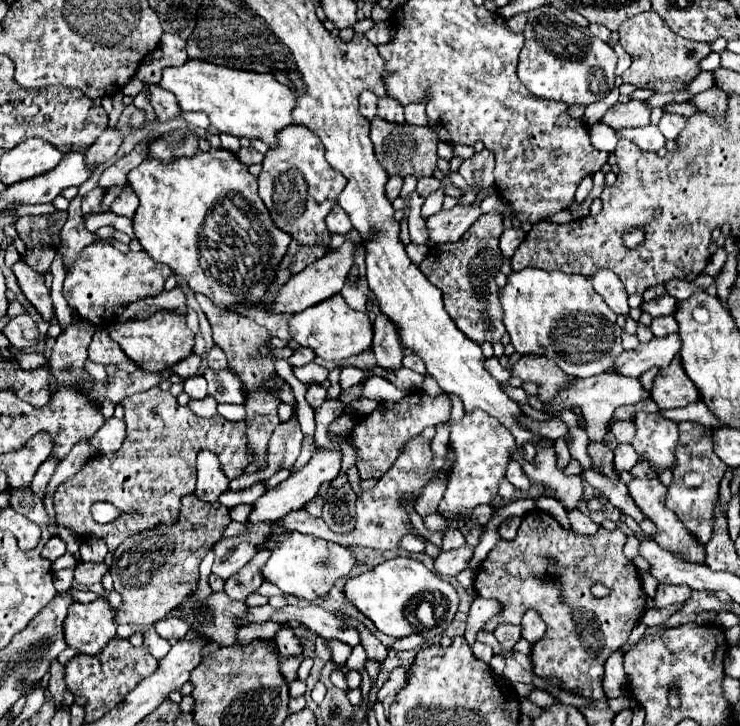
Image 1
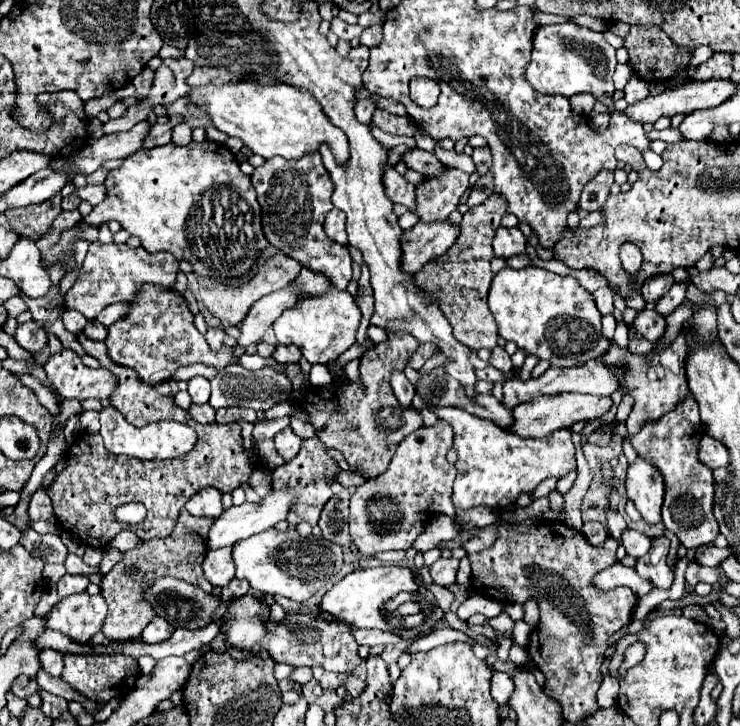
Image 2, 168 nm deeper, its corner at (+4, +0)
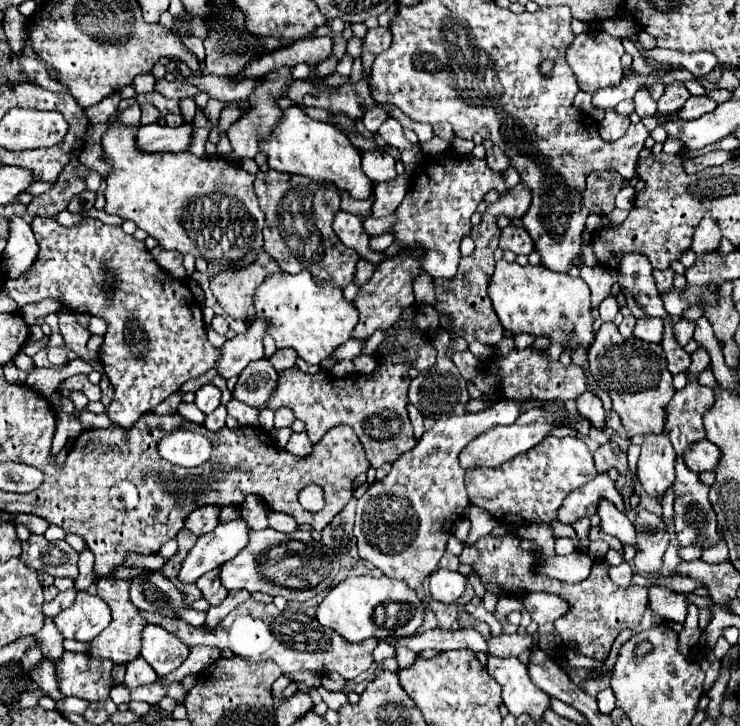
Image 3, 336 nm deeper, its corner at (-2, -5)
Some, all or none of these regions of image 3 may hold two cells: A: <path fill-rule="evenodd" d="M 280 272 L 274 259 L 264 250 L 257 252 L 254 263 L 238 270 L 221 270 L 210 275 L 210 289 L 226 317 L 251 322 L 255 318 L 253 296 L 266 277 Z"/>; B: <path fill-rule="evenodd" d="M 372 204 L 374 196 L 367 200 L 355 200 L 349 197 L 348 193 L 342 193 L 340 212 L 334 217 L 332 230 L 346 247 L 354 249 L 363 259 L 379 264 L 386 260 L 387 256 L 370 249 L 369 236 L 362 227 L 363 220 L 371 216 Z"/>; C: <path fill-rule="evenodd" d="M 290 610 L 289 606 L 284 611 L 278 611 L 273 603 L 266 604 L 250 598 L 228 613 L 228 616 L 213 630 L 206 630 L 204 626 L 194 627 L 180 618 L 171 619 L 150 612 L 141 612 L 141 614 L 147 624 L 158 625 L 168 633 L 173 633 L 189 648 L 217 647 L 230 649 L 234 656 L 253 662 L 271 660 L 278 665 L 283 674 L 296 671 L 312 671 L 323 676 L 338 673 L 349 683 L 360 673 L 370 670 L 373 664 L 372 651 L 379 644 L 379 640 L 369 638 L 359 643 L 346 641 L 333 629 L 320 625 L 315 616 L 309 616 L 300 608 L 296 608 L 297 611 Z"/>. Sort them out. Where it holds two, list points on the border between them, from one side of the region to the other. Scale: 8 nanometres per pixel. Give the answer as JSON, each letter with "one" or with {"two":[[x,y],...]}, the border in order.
{"A":"one","B":{"two":[[340,210],[353,213],[362,220]]},"C":"one"}

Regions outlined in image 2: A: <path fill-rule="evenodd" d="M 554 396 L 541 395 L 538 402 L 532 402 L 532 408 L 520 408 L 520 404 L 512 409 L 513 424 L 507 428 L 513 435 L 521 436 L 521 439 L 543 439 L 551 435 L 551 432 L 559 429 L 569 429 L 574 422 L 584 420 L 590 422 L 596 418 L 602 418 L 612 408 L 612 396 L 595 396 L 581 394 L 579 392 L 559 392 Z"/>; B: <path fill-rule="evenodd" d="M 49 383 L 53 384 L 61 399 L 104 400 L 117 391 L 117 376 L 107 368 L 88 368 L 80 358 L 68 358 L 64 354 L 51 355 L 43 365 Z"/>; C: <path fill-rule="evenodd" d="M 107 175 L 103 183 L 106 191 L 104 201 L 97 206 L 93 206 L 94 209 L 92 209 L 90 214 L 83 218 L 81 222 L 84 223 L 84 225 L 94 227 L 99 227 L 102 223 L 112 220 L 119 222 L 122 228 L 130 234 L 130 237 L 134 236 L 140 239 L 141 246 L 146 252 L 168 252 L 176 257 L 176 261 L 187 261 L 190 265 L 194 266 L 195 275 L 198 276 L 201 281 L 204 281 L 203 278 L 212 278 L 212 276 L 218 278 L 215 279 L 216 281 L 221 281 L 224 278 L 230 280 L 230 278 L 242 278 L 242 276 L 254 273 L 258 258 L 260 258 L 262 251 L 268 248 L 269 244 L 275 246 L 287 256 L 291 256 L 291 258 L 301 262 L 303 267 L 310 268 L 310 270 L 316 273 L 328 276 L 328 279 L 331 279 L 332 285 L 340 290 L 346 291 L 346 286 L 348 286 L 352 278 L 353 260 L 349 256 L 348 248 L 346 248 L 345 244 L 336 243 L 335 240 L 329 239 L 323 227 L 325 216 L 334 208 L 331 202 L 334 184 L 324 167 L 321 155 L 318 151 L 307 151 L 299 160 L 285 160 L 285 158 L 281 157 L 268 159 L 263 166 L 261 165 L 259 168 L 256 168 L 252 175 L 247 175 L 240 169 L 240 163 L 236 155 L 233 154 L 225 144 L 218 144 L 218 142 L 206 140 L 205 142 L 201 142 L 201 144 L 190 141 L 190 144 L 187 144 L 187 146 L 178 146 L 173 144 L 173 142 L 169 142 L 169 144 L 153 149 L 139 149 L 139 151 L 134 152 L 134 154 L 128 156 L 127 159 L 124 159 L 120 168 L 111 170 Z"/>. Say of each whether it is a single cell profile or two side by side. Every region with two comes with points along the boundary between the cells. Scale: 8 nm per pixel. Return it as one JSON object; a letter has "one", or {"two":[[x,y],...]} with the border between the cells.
{"A":"one","B":"one","C":{"two":[[251,175],[251,184],[260,206],[262,230],[269,243]]}}

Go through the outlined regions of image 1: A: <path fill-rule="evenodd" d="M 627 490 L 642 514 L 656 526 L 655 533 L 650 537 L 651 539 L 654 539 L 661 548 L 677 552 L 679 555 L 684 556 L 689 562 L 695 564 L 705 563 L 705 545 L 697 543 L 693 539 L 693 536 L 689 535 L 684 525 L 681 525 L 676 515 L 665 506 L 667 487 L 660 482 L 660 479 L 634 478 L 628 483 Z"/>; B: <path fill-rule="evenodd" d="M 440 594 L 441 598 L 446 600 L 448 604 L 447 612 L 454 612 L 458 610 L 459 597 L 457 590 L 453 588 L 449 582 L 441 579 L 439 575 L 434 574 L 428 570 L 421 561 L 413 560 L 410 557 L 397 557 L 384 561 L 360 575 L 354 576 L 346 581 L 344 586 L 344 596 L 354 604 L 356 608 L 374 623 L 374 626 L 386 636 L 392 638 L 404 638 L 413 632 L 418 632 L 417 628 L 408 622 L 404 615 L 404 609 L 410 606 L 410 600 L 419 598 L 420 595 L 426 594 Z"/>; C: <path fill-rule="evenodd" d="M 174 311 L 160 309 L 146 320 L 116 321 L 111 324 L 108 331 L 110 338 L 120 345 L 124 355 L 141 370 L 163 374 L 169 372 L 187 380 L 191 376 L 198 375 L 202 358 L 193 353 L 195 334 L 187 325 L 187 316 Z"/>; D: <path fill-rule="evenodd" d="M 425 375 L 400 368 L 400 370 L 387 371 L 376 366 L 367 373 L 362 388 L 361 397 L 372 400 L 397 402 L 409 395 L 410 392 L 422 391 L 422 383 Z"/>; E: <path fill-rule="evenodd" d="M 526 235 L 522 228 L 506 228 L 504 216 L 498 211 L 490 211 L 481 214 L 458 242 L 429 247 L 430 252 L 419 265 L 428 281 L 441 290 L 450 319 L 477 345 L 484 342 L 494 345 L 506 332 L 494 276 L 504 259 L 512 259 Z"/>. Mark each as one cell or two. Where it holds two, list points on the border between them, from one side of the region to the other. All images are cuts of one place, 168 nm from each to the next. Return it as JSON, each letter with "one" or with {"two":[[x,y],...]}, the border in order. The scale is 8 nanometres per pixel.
{"A":"one","B":"one","C":{"two":[[192,354],[174,364],[169,369],[169,372]]},"D":{"two":[[364,380],[372,375],[378,375],[409,392]]},"E":{"two":[[506,228],[498,238],[498,246],[503,259]]}}

